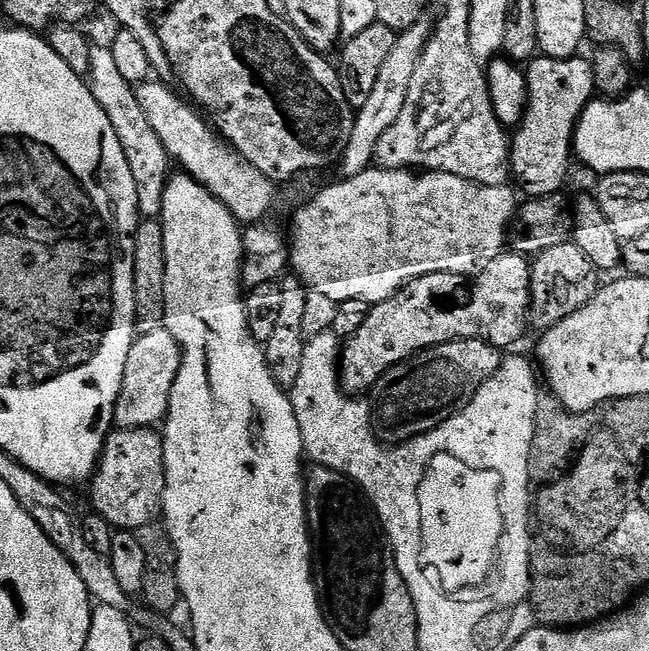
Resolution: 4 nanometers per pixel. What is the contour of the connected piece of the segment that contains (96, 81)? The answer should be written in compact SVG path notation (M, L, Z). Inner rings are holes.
M93 47L86 83L98 106L102 106L106 118L110 118L110 126L114 126L114 134L118 134L118 142L122 142L122 154L126 154L126 162L130 162L130 174L134 178L135 190L138 191L141 215L146 218L159 217L164 188L170 179L170 157L166 146L162 146L162 138L158 138L158 134L154 134L154 126L150 126L150 118L146 118L142 102L138 102L135 87L126 78L122 78L111 47Z

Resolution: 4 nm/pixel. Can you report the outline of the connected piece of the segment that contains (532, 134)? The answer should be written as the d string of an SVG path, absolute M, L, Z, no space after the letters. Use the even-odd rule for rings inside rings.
M540 54L527 61L524 114L511 133L508 153L511 175L524 187L525 197L565 191L568 167L572 160L574 164L574 141L580 115L598 92L593 61L582 57L577 54L570 58L550 58Z

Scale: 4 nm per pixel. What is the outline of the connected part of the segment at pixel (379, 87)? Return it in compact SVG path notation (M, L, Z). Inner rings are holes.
M431 19L419 20L414 26L410 26L408 32L397 35L394 47L382 65L382 71L378 73L374 91L370 98L366 98L366 106L362 106L356 112L354 130L350 134L350 142L346 146L344 155L338 161L339 175L347 178L354 174L362 174L368 168L373 167L376 159L376 147L378 138L386 134L398 122L398 114L402 114L402 106L406 106L406 94L410 94L410 82L414 79L414 70L418 70L418 62L422 58L424 48L432 37L434 24Z

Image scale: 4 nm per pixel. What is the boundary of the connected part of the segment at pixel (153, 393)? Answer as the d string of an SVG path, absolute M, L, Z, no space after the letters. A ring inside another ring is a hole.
M163 326L158 330L150 330L150 334L137 335L130 346L130 358L126 358L126 374L122 378L122 390L116 403L116 428L151 428L167 417L170 390L174 390L174 378L178 378L181 355L180 344L174 334L170 334Z

